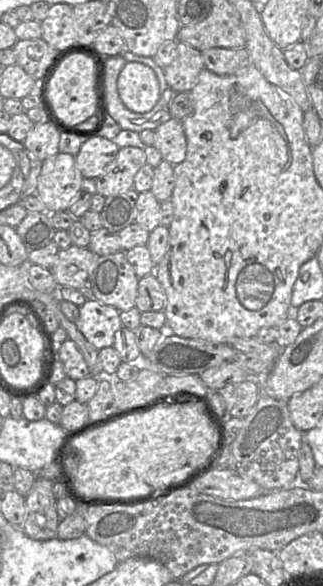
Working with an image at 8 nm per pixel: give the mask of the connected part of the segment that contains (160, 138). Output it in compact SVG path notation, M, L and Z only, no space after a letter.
M170 118L155 129L153 146L161 153L163 160L177 165L187 154L187 140L182 120Z

